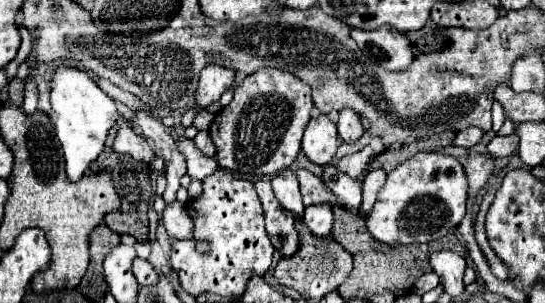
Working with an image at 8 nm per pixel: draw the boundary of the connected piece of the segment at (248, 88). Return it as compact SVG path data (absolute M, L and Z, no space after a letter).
M267 67L267 69L259 69L251 73L249 77L245 77L235 87L233 93L235 93L233 101L215 115L209 127L209 135L217 147L215 159L219 167L237 171L237 173L247 173L247 175L253 175L255 179L261 179L265 175L277 175L279 171L287 169L295 161L297 153L301 151L303 129L307 121L311 119L311 107L313 107L311 87L287 71Z

